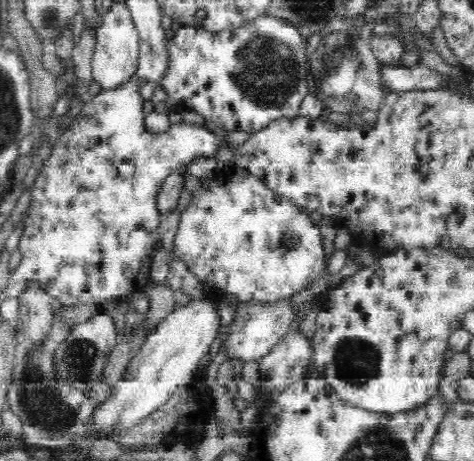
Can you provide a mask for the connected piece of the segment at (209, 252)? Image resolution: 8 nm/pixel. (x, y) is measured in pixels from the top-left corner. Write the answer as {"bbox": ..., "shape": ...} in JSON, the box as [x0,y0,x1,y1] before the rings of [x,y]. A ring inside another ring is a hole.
{"bbox":[174,167,325,304],"shape":[[[234,167],[236,174],[230,176],[226,180],[226,184],[218,184],[214,182],[212,186],[201,186],[198,190],[191,191],[190,201],[182,206],[181,216],[179,219],[178,229],[175,234],[174,244],[175,251],[182,262],[185,262],[190,272],[193,272],[200,282],[208,284],[213,291],[221,289],[228,293],[233,293],[237,300],[242,304],[249,301],[258,301],[260,303],[276,303],[276,301],[286,300],[296,292],[302,292],[312,286],[314,278],[318,278],[323,274],[325,269],[324,249],[322,243],[322,235],[320,235],[319,226],[315,225],[308,212],[294,207],[292,203],[283,197],[278,191],[268,188],[263,180],[252,176],[246,169]]]}

